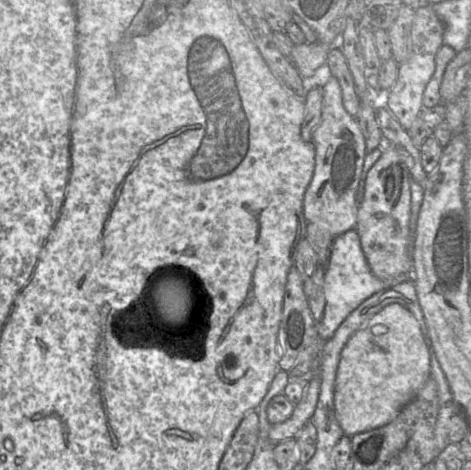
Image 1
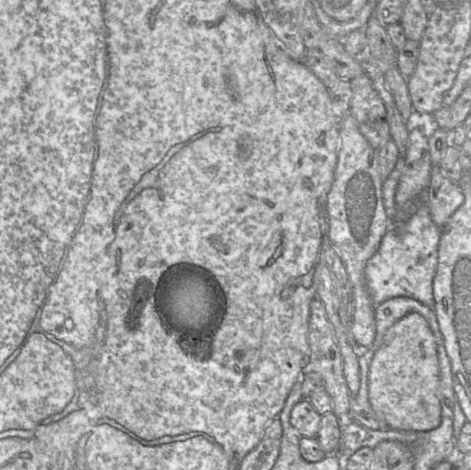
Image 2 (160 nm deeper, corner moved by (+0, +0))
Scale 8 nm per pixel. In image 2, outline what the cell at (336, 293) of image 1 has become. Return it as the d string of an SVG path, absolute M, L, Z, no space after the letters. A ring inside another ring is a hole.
M427 203L421 204L409 219L396 219L383 237L377 252L364 269L368 293L375 305L393 297L413 298L433 310L433 278L438 264L441 230L432 220Z

